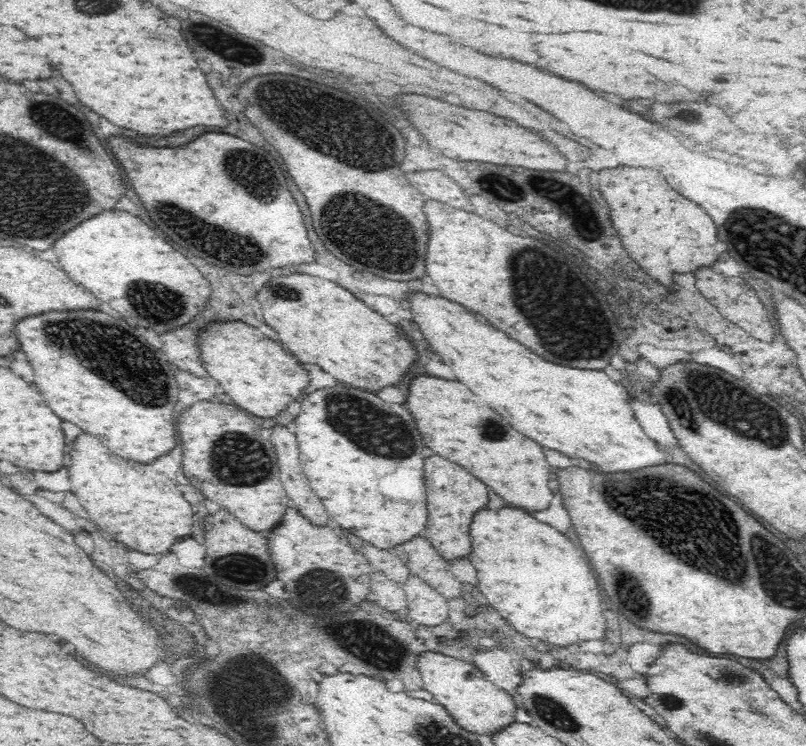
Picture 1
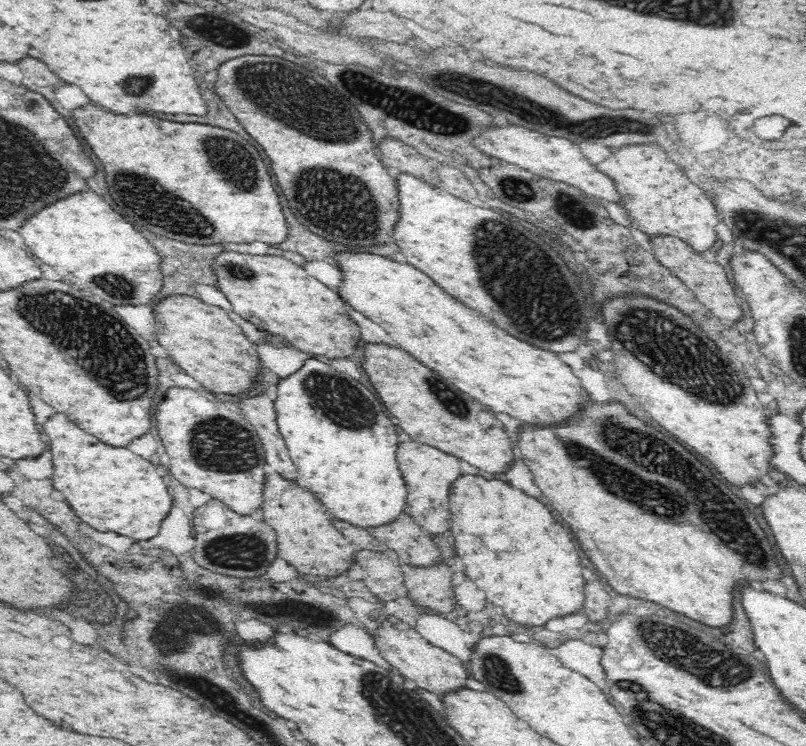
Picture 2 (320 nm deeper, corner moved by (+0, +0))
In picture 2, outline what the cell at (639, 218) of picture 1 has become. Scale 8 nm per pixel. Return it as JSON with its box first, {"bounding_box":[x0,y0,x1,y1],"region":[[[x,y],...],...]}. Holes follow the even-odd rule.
{"bounding_box":[596,146,721,253],"region":[[[656,146],[616,148],[607,159],[596,165],[612,179],[618,190],[619,204],[626,210],[632,226],[649,238],[672,236],[688,243],[697,253],[710,250],[716,244],[716,226],[721,221],[712,200],[700,192]]]}

